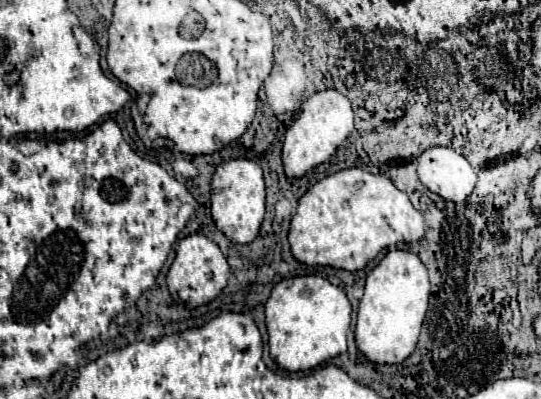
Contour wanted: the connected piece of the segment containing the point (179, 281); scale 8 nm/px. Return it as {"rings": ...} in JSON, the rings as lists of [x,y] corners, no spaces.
{"rings":[[[193,233],[193,235],[187,235],[179,243],[175,261],[171,263],[169,273],[167,273],[167,287],[169,287],[171,297],[177,297],[189,307],[207,305],[225,289],[227,281],[229,281],[227,259],[223,257],[219,247],[211,239],[207,239],[201,233]]]}

